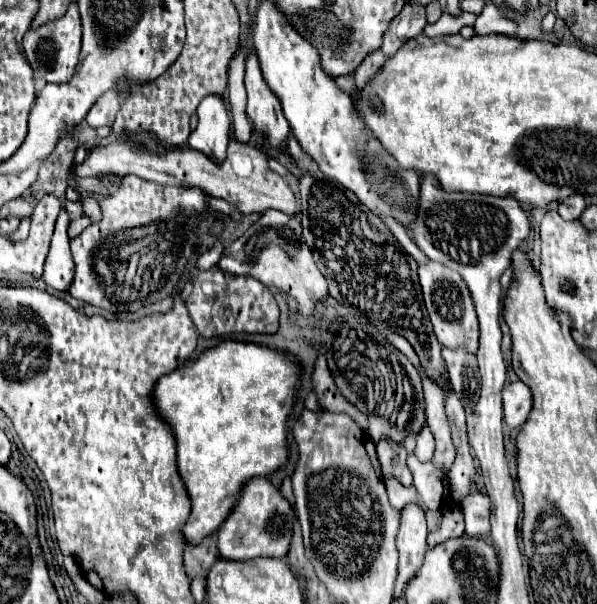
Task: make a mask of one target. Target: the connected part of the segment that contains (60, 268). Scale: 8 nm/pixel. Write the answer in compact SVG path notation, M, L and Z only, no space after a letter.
M62 210L56 222L56 230L54 230L52 244L50 244L50 254L46 258L44 276L42 276L42 280L58 292L68 292L72 278L74 278L74 262L72 262L72 254L68 246L70 238L66 232L68 224L70 224L70 216L66 210Z

